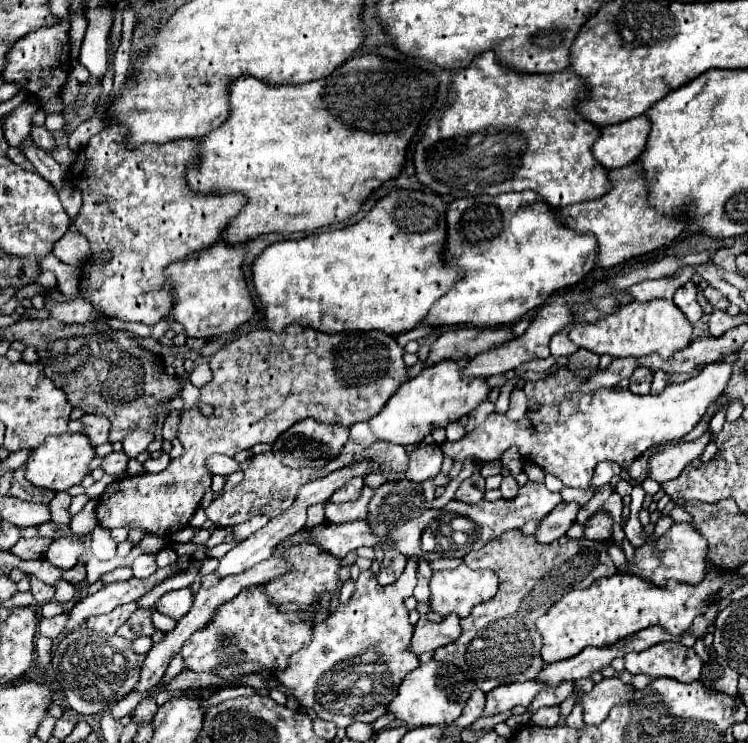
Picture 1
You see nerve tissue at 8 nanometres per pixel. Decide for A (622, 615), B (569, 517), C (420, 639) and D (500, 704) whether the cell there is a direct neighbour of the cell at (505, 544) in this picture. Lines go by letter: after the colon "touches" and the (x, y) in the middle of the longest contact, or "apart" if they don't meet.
A: touches (555, 603)
B: touches (548, 542)
C: touches (452, 640)
D: touches (511, 682)

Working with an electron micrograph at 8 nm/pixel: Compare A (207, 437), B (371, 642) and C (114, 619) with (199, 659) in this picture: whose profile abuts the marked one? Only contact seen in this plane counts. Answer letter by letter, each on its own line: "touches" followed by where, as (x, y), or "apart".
A: apart
B: touches (297, 651)
C: apart

